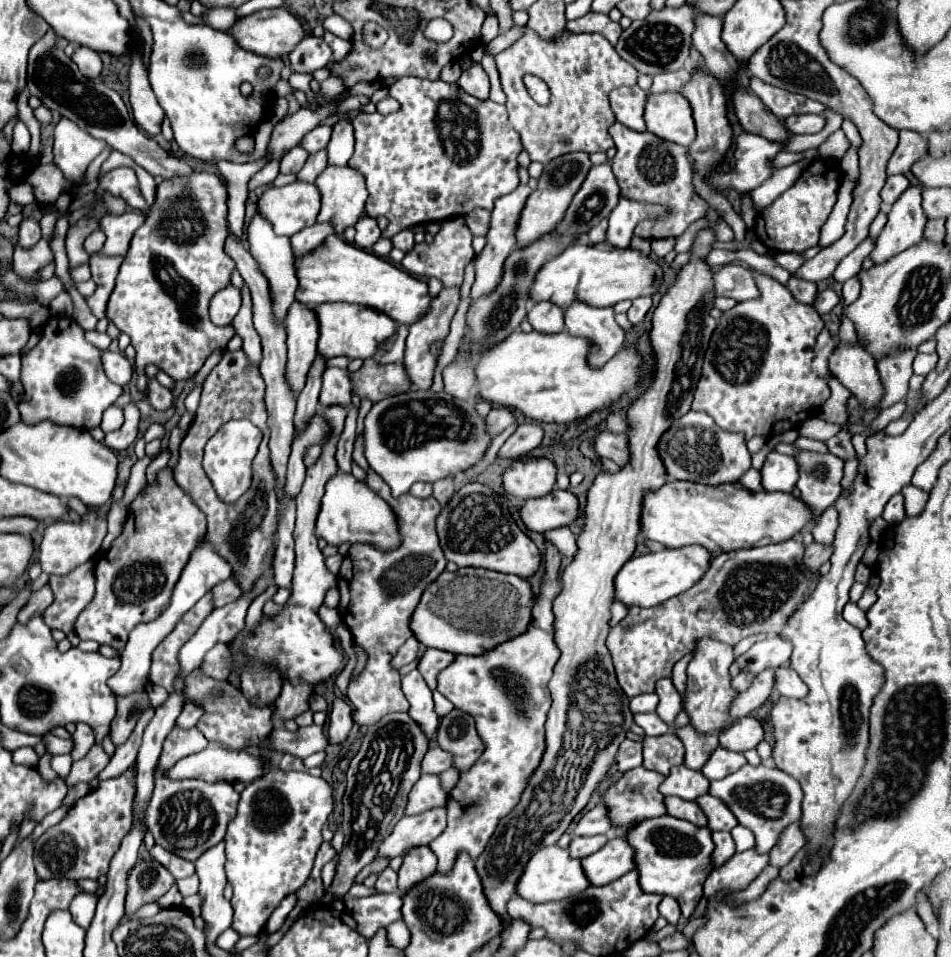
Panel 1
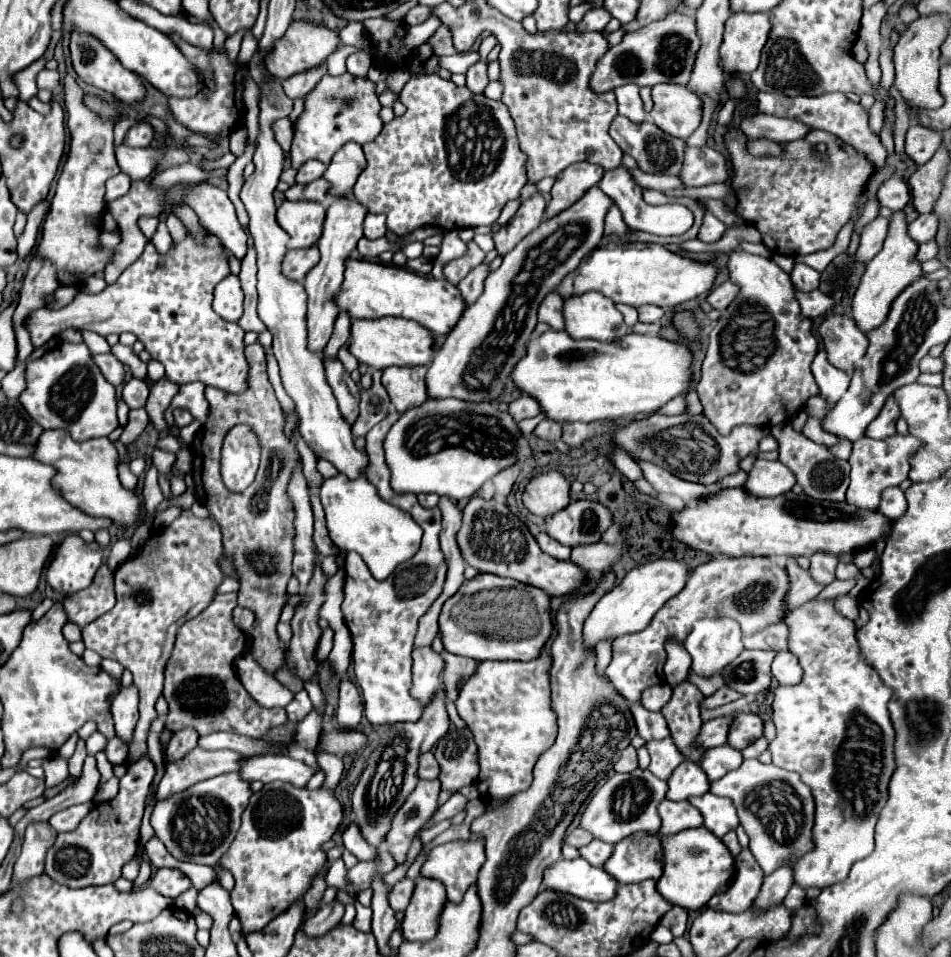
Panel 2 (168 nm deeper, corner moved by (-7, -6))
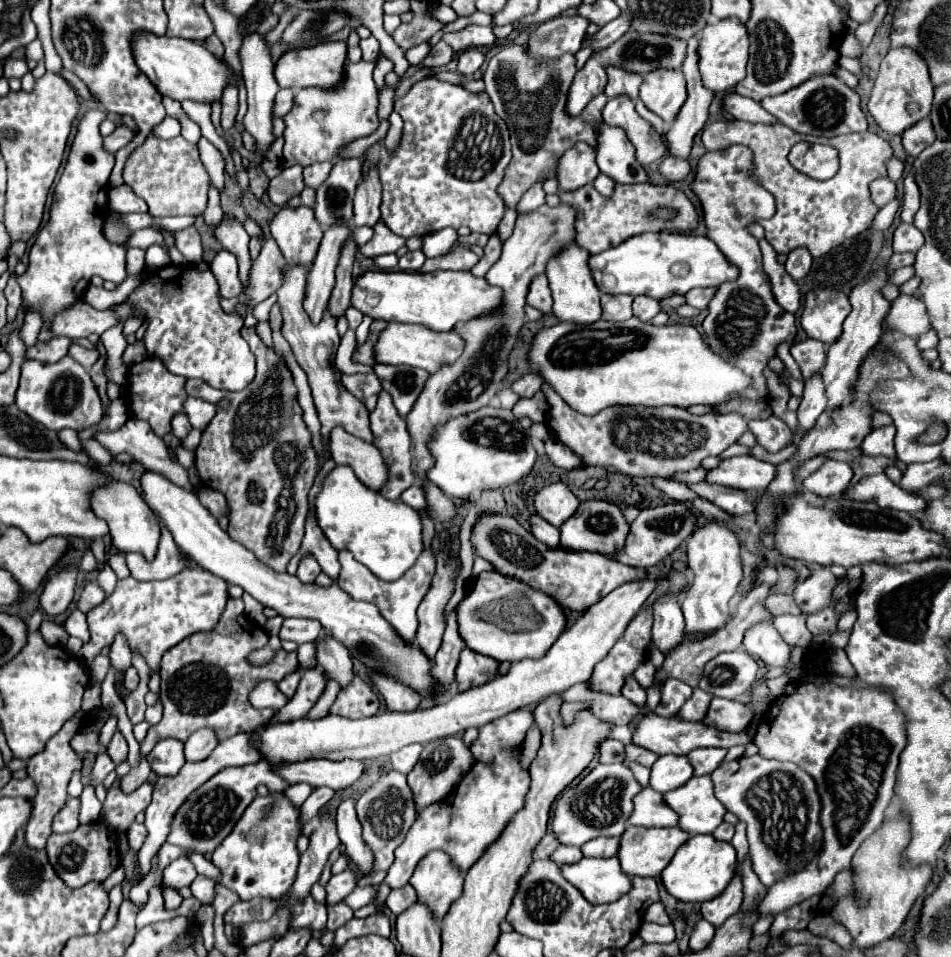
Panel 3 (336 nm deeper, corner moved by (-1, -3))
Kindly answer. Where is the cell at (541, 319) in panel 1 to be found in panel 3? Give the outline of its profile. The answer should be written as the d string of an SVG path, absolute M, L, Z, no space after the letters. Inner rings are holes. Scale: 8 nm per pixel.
M540 274L532 280L526 300L532 308L540 310L542 314L552 314L552 296L550 296L550 288L548 288L548 278L544 274Z

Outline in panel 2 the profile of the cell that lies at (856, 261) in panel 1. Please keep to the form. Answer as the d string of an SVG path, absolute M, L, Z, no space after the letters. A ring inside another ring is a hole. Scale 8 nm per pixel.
M876 217L874 221L870 221L864 227L860 247L856 251L860 255L860 259L864 259L864 263L868 263L880 251L882 243L888 235L888 225L890 225L890 217Z

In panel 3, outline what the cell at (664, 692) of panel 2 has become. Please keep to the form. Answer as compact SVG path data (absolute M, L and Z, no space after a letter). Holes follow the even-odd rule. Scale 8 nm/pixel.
M646 660L646 662L638 668L638 672L634 672L634 678L638 680L638 684L642 684L644 690L648 690L648 688L654 684L654 672L656 672L656 668L652 666L650 660Z

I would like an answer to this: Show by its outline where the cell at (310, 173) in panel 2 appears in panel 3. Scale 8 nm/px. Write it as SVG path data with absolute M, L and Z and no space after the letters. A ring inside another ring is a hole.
M322 162L322 164L306 166L304 168L304 184L312 186L312 188L318 188L326 180L330 168L332 168L332 162Z

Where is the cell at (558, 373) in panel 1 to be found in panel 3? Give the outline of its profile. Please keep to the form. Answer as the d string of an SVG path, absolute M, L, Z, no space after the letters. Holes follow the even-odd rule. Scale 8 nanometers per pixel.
M630 318L626 322L606 322L598 320L592 326L578 326L570 322L560 322L552 328L542 328L536 332L528 362L540 376L544 378L570 408L580 414L594 416L610 406L680 406L688 408L692 404L716 404L726 402L730 394L744 390L750 384L748 376L722 360L718 354L710 350L710 346L702 340L694 326L654 326L650 322L642 322L638 318Z

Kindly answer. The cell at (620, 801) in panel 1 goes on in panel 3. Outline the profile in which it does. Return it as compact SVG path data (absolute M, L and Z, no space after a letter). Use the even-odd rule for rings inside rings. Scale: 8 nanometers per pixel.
M598 764L580 784L566 788L556 798L556 814L552 820L552 830L562 844L582 846L584 842L598 836L620 836L626 828L630 812L634 810L632 798L642 792L644 786L634 778L632 770L624 764ZM584 814L592 814L586 818Z

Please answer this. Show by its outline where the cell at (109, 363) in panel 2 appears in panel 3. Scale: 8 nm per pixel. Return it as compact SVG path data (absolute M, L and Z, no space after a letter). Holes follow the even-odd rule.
M72 344L70 350L68 350L68 354L74 356L74 360L80 362L86 370L90 370L96 364L96 360L98 360L98 350L96 348L82 348L82 346Z

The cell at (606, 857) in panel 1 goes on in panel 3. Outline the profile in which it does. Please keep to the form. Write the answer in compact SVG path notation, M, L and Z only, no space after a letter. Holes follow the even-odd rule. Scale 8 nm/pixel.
M628 824L620 838L620 850L618 850L622 872L626 872L628 876L658 876L672 860L674 852L686 840L688 840L688 834L682 832L680 828L644 828L644 826Z

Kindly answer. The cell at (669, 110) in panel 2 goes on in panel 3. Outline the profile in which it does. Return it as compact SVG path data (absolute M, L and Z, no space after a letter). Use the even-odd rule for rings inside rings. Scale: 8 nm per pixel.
M664 68L646 74L640 86L640 98L648 110L658 114L666 124L672 124L686 102L684 74Z

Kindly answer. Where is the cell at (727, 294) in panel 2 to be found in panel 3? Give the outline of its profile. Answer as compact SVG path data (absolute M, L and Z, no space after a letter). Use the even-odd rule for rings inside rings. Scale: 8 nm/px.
M694 288L686 294L686 302L698 310L704 310L708 306L708 302L714 298L716 288Z

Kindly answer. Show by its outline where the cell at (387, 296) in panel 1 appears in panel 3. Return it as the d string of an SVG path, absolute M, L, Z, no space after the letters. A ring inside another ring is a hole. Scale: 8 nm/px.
M366 270L354 280L352 290L352 306L372 320L422 324L438 332L448 332L456 322L466 322L496 310L500 306L500 298L502 290L490 286L484 278L476 278L470 272L452 270L438 270L436 274Z

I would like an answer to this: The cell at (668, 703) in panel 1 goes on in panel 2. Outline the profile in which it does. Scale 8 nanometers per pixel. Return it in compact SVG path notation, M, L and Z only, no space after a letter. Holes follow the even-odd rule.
M672 637L666 639L664 647L666 647L666 653L668 653L668 659L666 659L666 665L664 665L664 677L666 677L668 685L676 687L680 681L686 679L690 665L692 665L692 657L684 649L684 645L680 641L672 639Z

